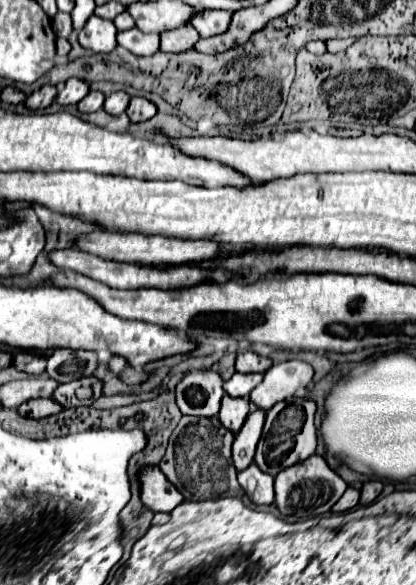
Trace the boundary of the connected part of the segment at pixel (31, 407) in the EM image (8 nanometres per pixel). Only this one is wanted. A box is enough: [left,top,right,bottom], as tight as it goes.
[17,398,63,420]

